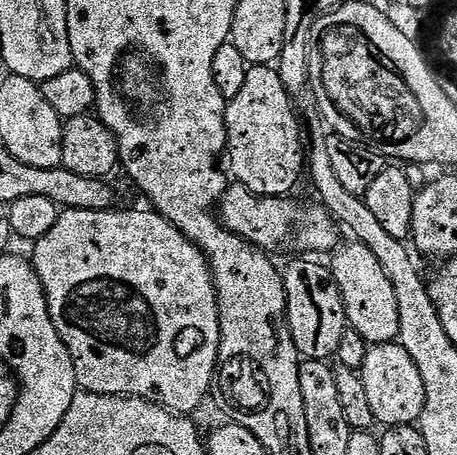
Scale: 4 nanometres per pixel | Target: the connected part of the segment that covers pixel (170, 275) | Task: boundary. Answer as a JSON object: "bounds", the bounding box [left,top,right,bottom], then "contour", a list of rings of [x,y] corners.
{"bounds":[30,208,220,415],"contour":[[[151,208],[145,210],[64,210],[60,219],[31,247],[30,261],[48,301],[50,320],[58,328],[58,336],[66,344],[74,360],[76,384],[81,391],[90,394],[120,394],[124,398],[145,398],[172,414],[195,415],[195,410],[204,402],[204,397],[214,386],[214,375],[220,361],[220,313],[216,299],[216,285],[212,270],[208,267],[208,257],[195,246],[174,224],[170,224]]]}

